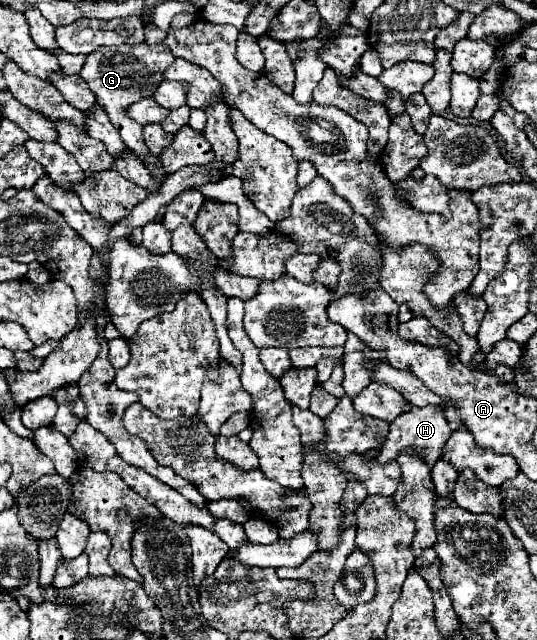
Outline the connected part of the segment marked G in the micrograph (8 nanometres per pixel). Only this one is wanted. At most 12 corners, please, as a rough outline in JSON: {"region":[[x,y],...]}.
{"region":[[164,45],[100,47],[80,77],[122,141],[146,161],[142,125],[124,107],[152,97]]}

